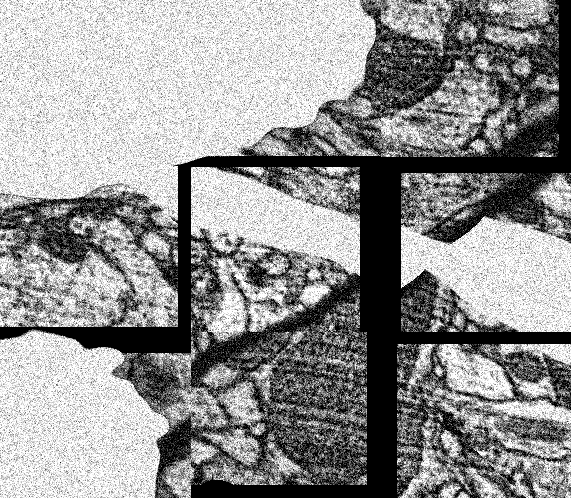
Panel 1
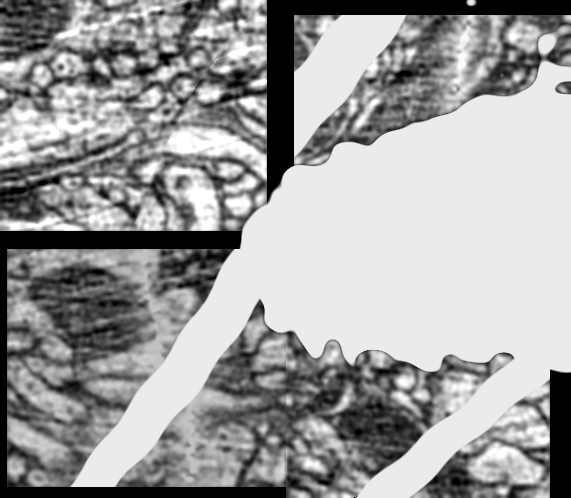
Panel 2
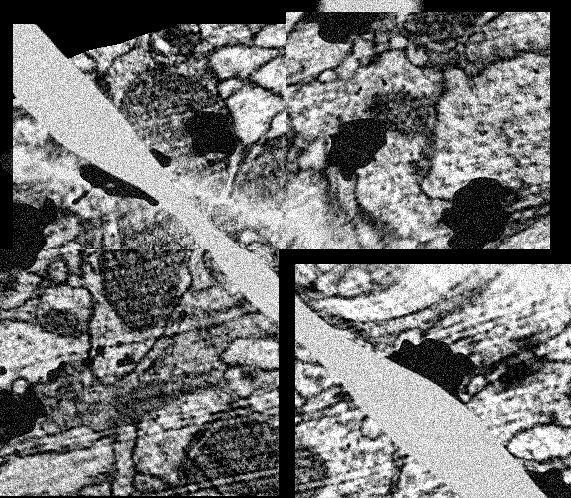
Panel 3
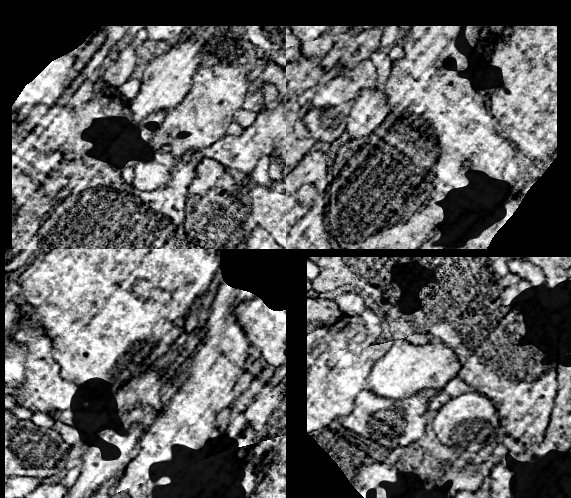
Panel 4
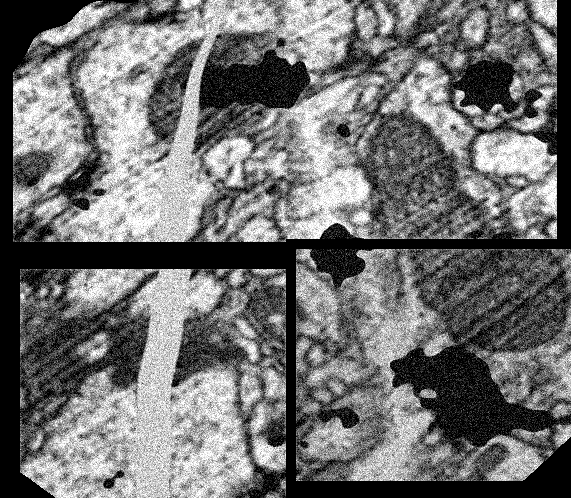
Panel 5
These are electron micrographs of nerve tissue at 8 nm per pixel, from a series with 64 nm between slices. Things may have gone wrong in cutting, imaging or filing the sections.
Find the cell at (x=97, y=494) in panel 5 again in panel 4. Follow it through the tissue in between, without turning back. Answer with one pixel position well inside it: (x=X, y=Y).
(x=113, y=293)

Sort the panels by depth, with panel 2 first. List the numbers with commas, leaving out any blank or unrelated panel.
2, 3, 1, 4, 5

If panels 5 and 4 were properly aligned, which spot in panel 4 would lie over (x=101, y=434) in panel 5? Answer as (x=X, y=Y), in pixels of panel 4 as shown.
(x=144, y=294)

